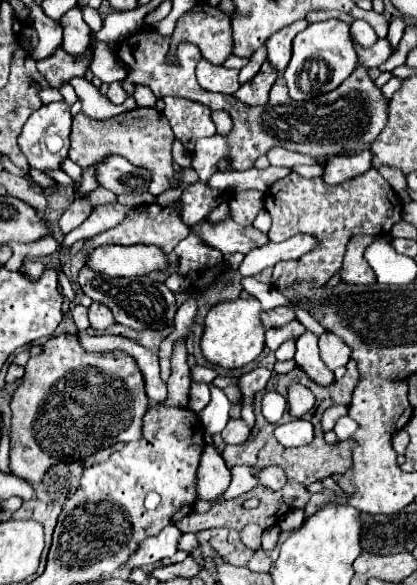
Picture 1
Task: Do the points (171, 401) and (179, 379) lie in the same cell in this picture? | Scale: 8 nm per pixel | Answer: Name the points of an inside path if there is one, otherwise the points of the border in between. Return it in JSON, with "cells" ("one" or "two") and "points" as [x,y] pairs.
{"cells":"one","points":[[178,391]]}

